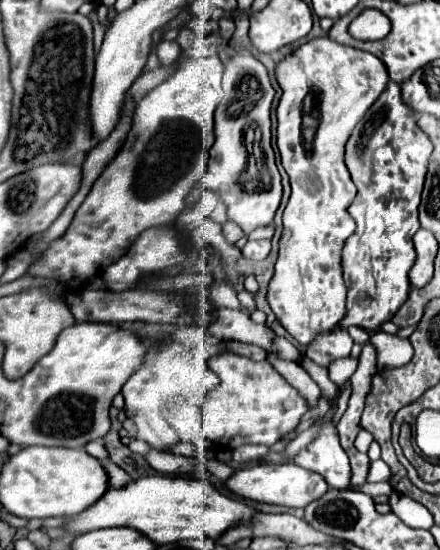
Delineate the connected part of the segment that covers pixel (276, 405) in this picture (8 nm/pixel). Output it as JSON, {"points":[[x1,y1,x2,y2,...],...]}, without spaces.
{"points":[[223,352,209,360,211,370,219,376,219,386,209,390,201,404,203,434,207,440,221,446,239,446,241,438,247,444,275,444,279,438,297,428,301,416,309,410,305,400,277,374,267,360,253,362,235,352]]}

